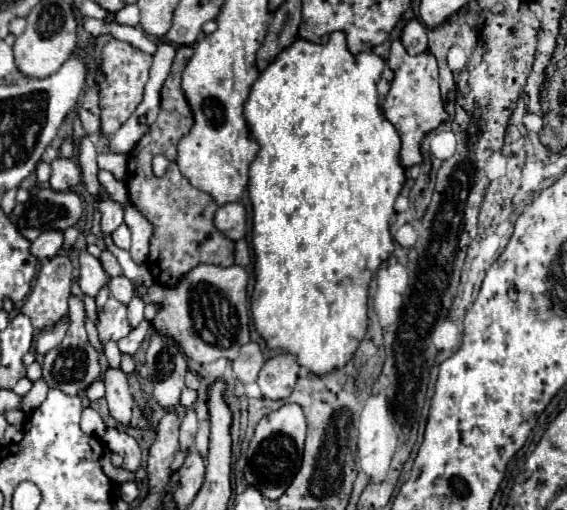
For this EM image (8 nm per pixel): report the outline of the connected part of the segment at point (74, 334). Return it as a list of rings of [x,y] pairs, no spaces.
[[[78,284],[72,286],[72,298],[70,298],[70,328],[60,342],[58,348],[48,352],[42,362],[42,378],[50,388],[58,388],[68,396],[76,396],[80,390],[86,390],[98,376],[100,376],[100,364],[98,364],[98,352],[88,342],[86,330],[84,330],[84,302],[78,298],[82,292]]]

